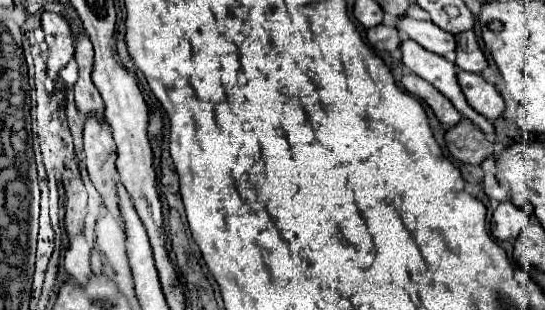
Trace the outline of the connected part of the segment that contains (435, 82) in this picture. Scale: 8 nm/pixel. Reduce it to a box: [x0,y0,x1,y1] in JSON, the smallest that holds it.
[401,39,493,133]

